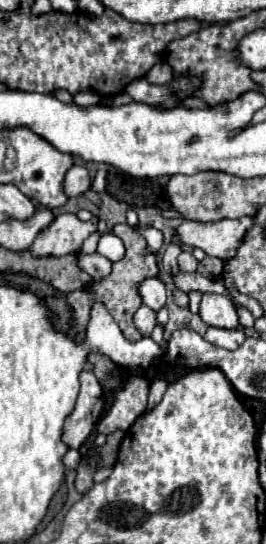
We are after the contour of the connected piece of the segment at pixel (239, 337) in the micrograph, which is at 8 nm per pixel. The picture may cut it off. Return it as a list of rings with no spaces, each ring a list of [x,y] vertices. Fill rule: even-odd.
[[[208,327],[204,339],[216,347],[222,347],[222,349],[236,349],[244,343],[246,335],[244,331],[238,327],[238,329],[220,329],[220,327]]]

